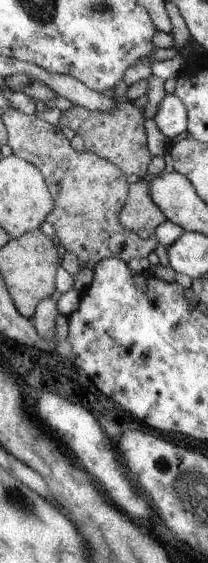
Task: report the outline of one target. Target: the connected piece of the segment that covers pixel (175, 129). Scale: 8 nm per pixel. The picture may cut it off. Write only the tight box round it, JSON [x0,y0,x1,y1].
[153,93,188,139]

